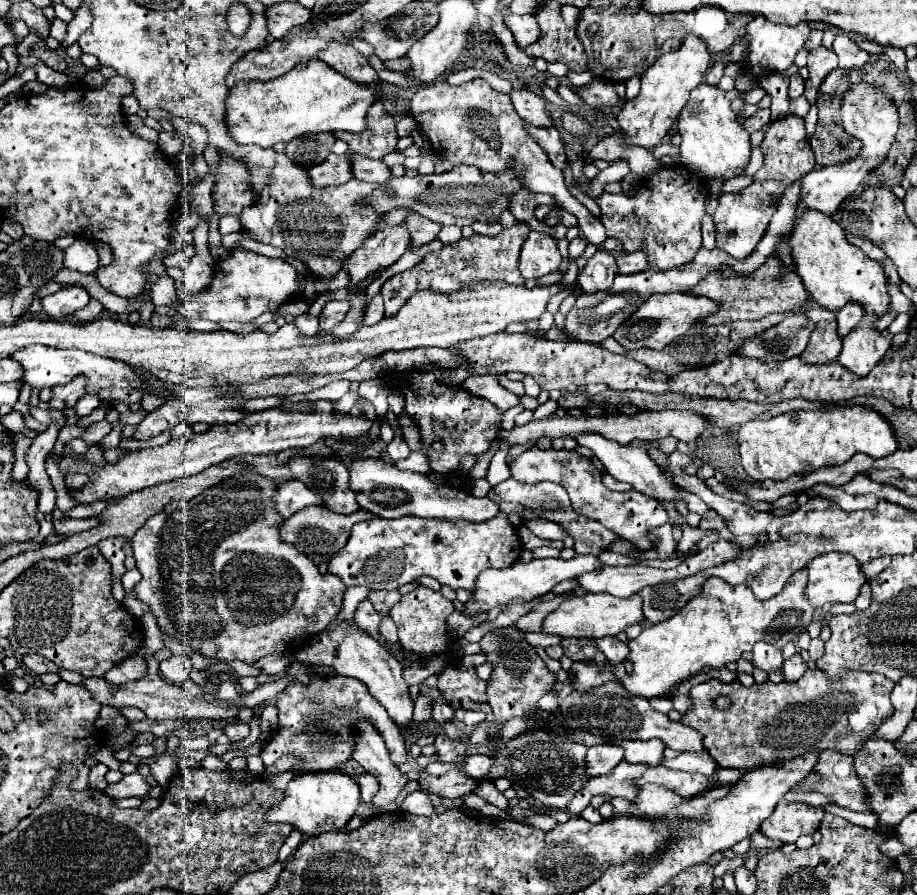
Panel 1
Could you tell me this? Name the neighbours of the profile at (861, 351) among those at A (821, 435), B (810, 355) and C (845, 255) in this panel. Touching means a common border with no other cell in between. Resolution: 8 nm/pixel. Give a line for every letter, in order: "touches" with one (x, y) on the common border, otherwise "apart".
A: apart
B: touches (840, 349)
C: touches (872, 314)

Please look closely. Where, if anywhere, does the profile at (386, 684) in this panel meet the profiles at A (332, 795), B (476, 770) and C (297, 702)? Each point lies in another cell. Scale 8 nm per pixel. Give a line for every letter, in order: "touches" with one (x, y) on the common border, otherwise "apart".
A: apart
B: apart
C: touches (371, 695)

